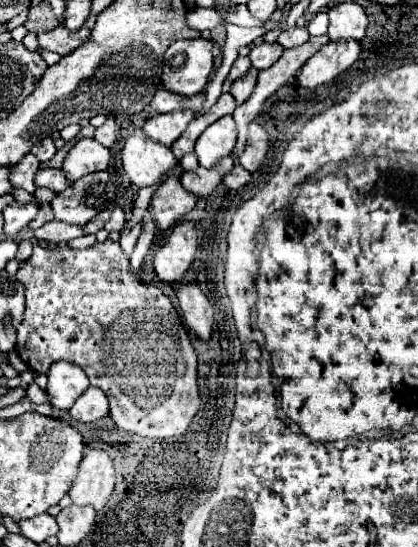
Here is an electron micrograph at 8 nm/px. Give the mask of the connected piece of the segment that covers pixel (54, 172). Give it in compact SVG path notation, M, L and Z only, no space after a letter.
M41 169L37 171L37 179L33 179L37 183L37 187L49 187L55 193L61 193L63 189L67 189L67 185L71 185L65 179L65 173L59 169Z

